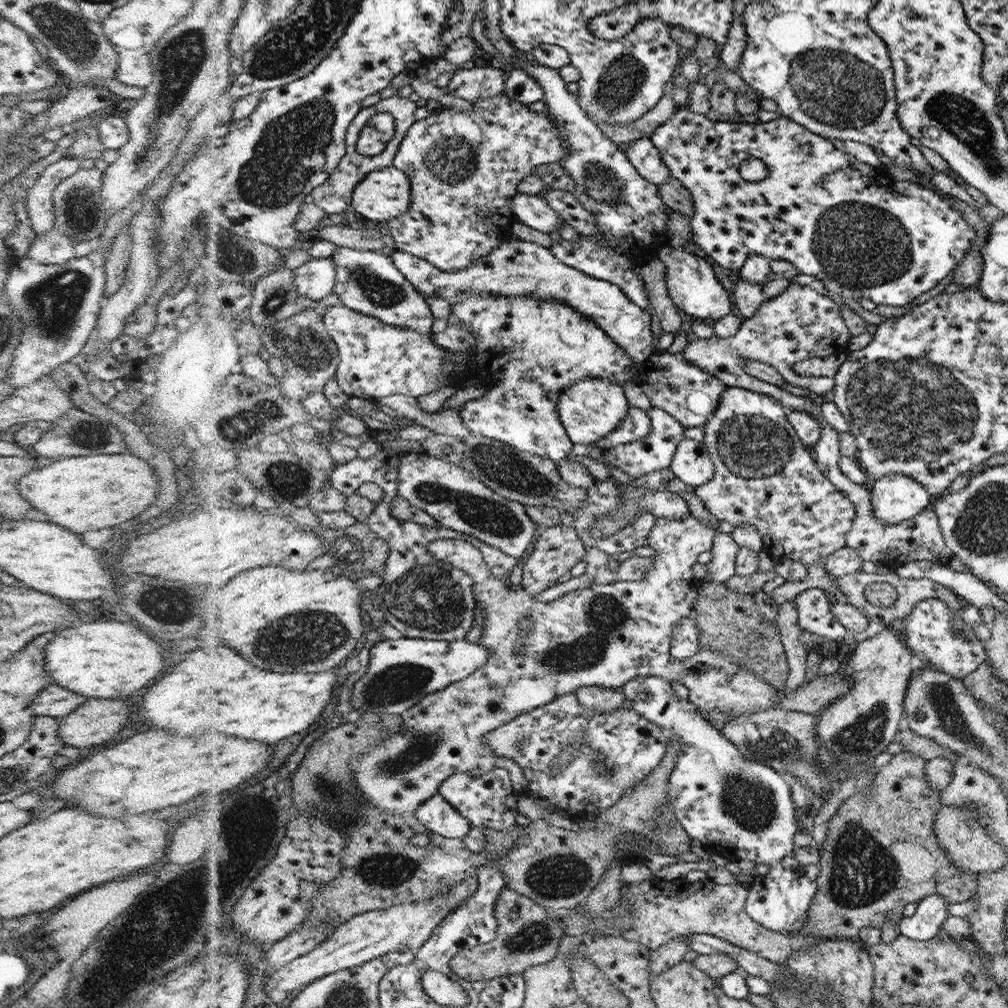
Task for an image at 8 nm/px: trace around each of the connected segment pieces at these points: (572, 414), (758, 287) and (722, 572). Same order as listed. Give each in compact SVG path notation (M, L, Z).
M583 378L564 389L559 396L559 417L563 421L567 435L578 444L596 444L619 428L627 417L630 403L626 392L618 382L610 378Z
M741 276L737 280L736 289L732 291L732 294L734 294L732 302L735 303L736 315L743 320L755 317L767 300L766 295L763 294L763 284L748 282Z
M716 532L713 538L712 554L707 563L708 573L702 582L726 583L728 578L735 574L735 558L739 551L738 544L728 533Z

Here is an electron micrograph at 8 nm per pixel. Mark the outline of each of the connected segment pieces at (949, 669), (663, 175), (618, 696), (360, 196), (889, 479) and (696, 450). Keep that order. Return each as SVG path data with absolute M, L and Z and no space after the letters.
M959 596L959 602L961 608L951 610L950 603L944 599L919 600L911 614L903 620L899 634L919 665L932 665L934 669L948 674L952 679L963 680L968 674L975 673L987 661L988 650L984 648L981 640L969 642L968 635L959 632L960 621L966 621L970 626L974 622L982 621L980 607L976 603L968 602L962 596Z
M639 138L628 147L627 157L631 159L638 172L654 185L662 185L670 180L671 170L663 161L662 152L650 138Z
M600 686L581 687L574 694L580 705L593 708L598 714L614 714L626 699L622 690Z
M396 166L376 170L356 188L352 210L375 223L406 215L412 207L412 180Z
M887 474L875 480L871 494L874 510L883 524L910 521L932 504L926 487L906 474Z
M684 438L679 442L671 470L676 478L693 487L710 482L715 476L715 464L703 442Z

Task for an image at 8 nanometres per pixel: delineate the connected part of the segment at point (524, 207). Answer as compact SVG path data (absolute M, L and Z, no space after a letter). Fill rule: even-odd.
M516 194L515 212L518 222L546 234L558 232L560 224L565 223L546 201L536 195Z

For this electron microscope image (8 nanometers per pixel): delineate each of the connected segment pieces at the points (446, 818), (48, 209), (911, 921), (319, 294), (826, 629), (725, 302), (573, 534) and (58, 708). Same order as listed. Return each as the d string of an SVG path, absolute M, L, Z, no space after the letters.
M440 793L428 802L424 802L416 814L433 832L447 837L462 839L470 830L469 820Z
M76 157L58 159L42 170L34 186L28 190L26 210L37 236L48 233L55 226L53 191L62 180L76 174L80 166L80 160Z
M932 894L917 903L916 912L912 916L904 916L899 922L900 935L916 941L934 939L942 932L942 923L949 917L949 902L939 894Z
M331 257L312 259L295 271L295 283L299 294L310 297L315 303L335 292L338 269Z
M813 588L801 592L795 598L800 628L834 641L840 641L847 636L848 630L831 611L832 602L822 589Z
M667 247L659 256L665 264L667 291L674 305L694 320L712 323L727 317L732 312L732 302L722 284L718 282L712 266L700 256L683 249Z
M560 524L552 528L541 529L534 545L534 550L532 550L532 554L530 554L523 566L521 584L525 593L534 596L534 594L540 594L546 589L550 589L560 576L564 576L578 562L584 560L586 548L574 527Z
M48 684L46 688L39 692L31 702L32 715L38 716L66 716L72 710L76 710L84 702L82 696L58 686L58 684Z

